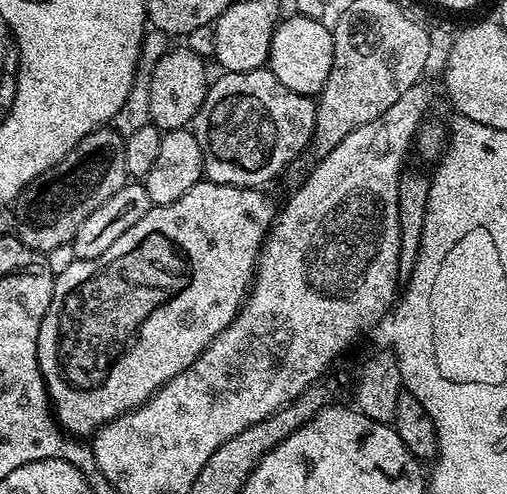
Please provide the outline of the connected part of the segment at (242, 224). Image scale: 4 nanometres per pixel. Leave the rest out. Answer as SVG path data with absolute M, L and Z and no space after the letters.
M203 179L187 191L187 195L179 195L175 203L166 205L153 205L128 231L123 231L115 243L111 243L108 253L95 259L75 260L67 271L56 274L53 282L53 298L51 307L47 307L47 315L42 319L39 327L39 343L37 344L37 358L41 373L45 377L45 386L49 392L49 400L54 410L65 409L65 414L60 414L59 421L66 434L77 439L89 439L93 434L117 417L131 410L139 408L148 397L152 397L157 390L162 389L175 375L179 375L191 365L209 346L217 336L224 331L235 319L241 309L245 294L249 292L253 283L253 274L257 272L257 256L261 254L261 245L269 236L273 222L279 212L278 206L273 206L273 201L267 194L261 193L257 187L242 187L240 185L224 185Z

